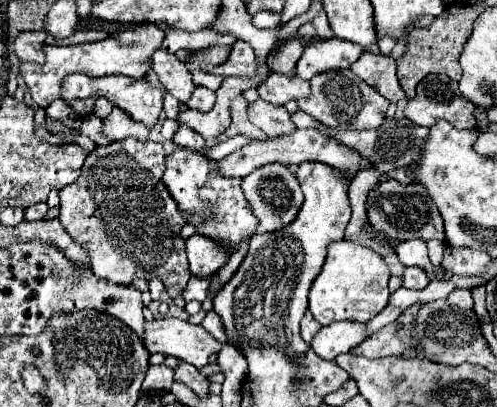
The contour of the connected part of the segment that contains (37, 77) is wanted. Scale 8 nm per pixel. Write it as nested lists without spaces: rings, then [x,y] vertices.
[[[139,24],[115,31],[103,41],[95,43],[83,43],[83,45],[69,45],[69,47],[59,47],[59,45],[45,45],[45,65],[39,67],[35,63],[21,63],[21,75],[23,81],[29,87],[29,93],[33,101],[39,107],[49,107],[51,101],[59,99],[59,83],[71,75],[71,73],[85,73],[89,77],[105,77],[105,75],[127,75],[133,79],[145,79],[149,69],[151,69],[151,55],[161,49],[161,41],[165,39],[165,31],[159,29],[155,24]]]

